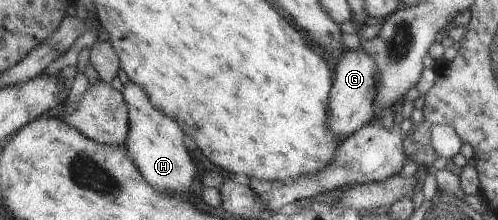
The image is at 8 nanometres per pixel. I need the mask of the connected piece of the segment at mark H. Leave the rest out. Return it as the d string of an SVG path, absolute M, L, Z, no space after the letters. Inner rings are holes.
M128 83L122 88L121 94L129 106L129 133L126 134L123 146L142 178L158 192L174 190L174 194L180 194L188 190L194 176L194 164L184 148L184 134L180 124L157 110L140 86Z

